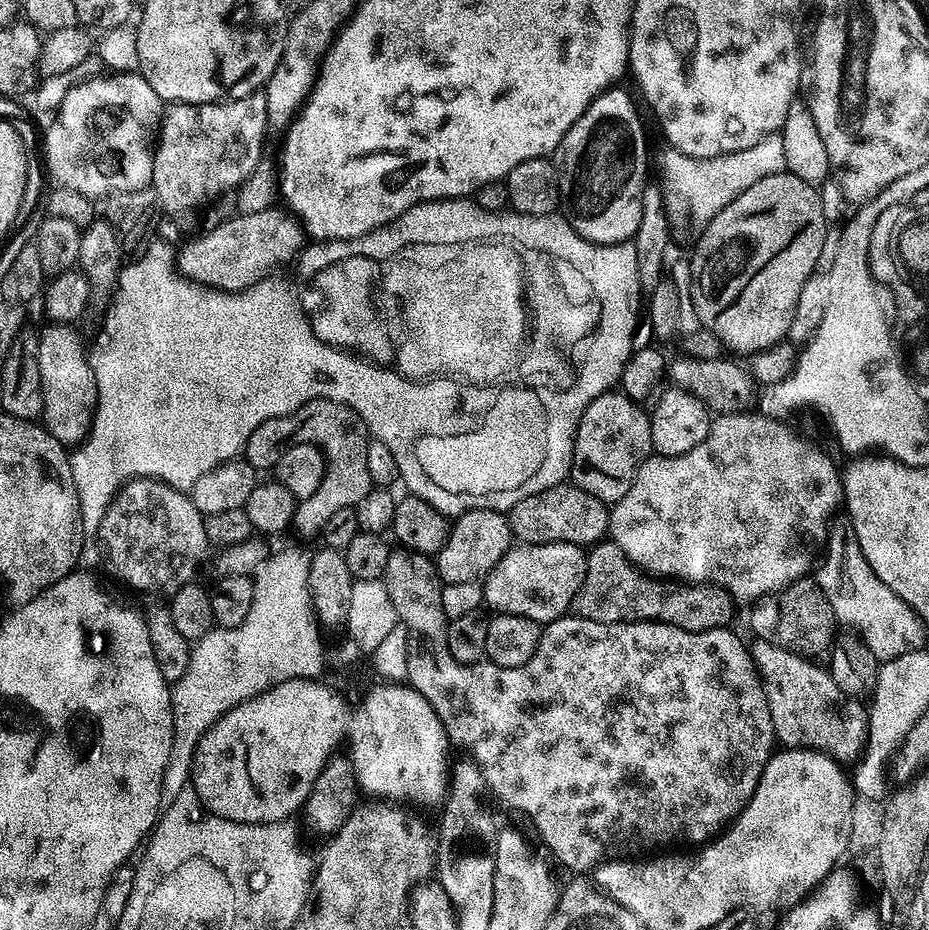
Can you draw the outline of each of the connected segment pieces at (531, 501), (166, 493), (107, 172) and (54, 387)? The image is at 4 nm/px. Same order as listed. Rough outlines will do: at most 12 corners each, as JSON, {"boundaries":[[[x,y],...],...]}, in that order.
{"boundaries":[[[565,482],[510,510],[522,544],[595,546],[609,505]],[[129,481],[98,540],[122,583],[171,594],[210,551],[187,491]],[[136,72],[70,88],[46,128],[57,185],[152,183],[165,101]],[[72,324],[38,332],[43,427],[87,433],[96,379]]]}

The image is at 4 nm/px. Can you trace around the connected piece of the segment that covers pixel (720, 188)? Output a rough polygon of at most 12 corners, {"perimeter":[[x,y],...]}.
{"perimeter":[[780,132],[718,158],[664,156],[669,217],[696,230],[785,171]]}

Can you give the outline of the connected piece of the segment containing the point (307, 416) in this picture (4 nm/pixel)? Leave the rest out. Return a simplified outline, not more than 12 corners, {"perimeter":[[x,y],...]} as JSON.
{"perimeter":[[311,400],[250,434],[257,462],[315,444],[324,475],[348,484],[348,508],[374,487],[370,433],[353,408]]}

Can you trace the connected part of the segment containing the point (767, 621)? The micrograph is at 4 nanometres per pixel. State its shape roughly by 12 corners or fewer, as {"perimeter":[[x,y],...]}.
{"perimeter":[[812,578],[760,597],[753,637],[805,658],[838,635]]}

